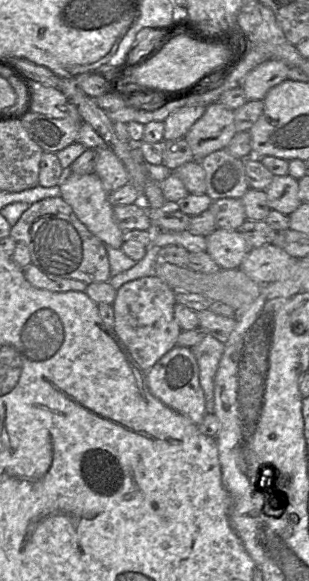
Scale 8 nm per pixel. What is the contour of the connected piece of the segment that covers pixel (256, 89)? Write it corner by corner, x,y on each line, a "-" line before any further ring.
269,59
243,79
241,88
248,101
263,100
267,92
287,79
290,67
279,59

